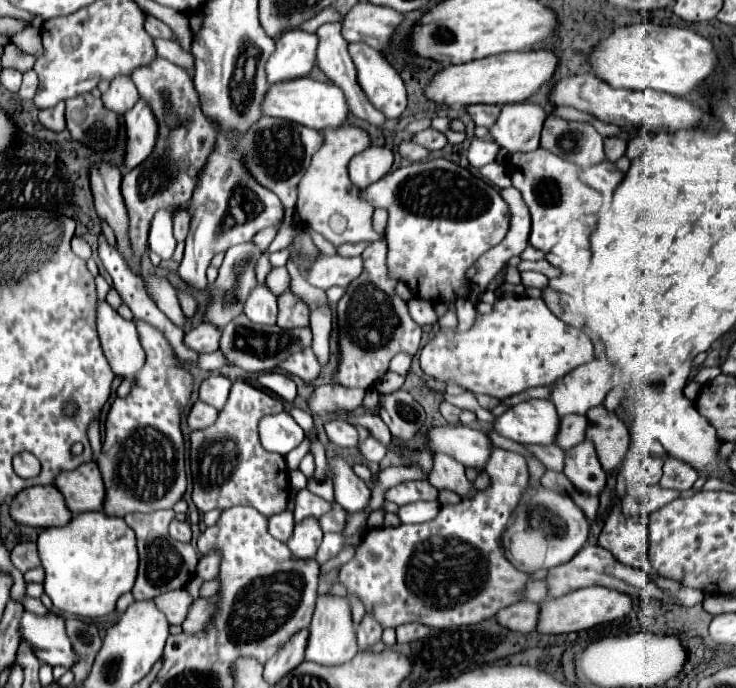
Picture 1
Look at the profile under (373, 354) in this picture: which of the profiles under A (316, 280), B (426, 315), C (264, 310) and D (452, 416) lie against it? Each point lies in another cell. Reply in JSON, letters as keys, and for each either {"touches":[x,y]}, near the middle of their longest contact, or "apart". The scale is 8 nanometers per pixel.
{"A":{"touches":[360,273]},"B":{"touches":[411,316]},"C":"apart","D":"apart"}

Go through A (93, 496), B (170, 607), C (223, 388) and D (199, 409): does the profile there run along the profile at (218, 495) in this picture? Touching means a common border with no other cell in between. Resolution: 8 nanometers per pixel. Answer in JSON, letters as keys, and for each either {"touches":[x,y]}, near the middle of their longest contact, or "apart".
{"A":"apart","B":"apart","C":{"touches":[228,398]},"D":{"touches":[207,426]}}

